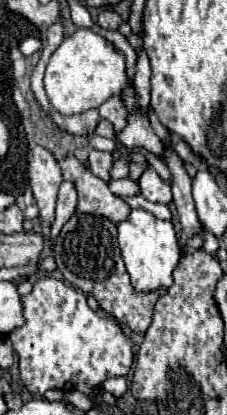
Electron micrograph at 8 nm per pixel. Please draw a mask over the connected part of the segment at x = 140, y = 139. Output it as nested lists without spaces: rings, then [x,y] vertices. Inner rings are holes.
[[[126,87],[122,91],[126,107],[130,109],[128,125],[124,127],[122,133],[118,133],[118,143],[124,147],[144,147],[152,151],[156,157],[160,155],[160,139],[156,139],[156,133],[150,127],[150,121],[142,115],[136,113],[136,97],[134,97],[134,87]]]

